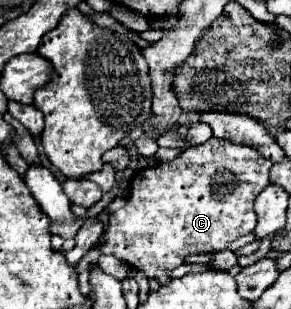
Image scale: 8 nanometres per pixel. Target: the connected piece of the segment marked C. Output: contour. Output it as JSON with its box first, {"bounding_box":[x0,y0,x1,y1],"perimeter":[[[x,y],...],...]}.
{"bounding_box":[96,138,272,284],"perimeter":[[[210,138],[196,148],[184,150],[172,162],[160,162],[156,166],[138,170],[130,180],[126,206],[110,214],[108,228],[96,242],[96,248],[102,254],[112,254],[124,260],[134,270],[142,270],[148,278],[156,278],[160,280],[160,284],[168,284],[170,272],[176,266],[184,264],[184,258],[188,254],[226,250],[232,240],[254,230],[254,200],[270,184],[270,168],[272,162],[266,160],[258,150],[228,140]]]}

